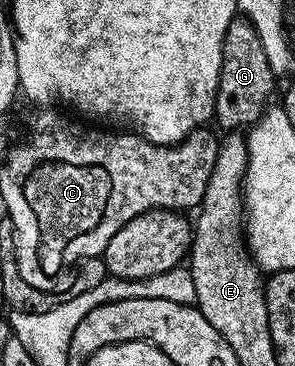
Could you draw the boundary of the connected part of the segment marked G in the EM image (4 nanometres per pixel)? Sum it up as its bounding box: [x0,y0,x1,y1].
[214,19,277,133]

